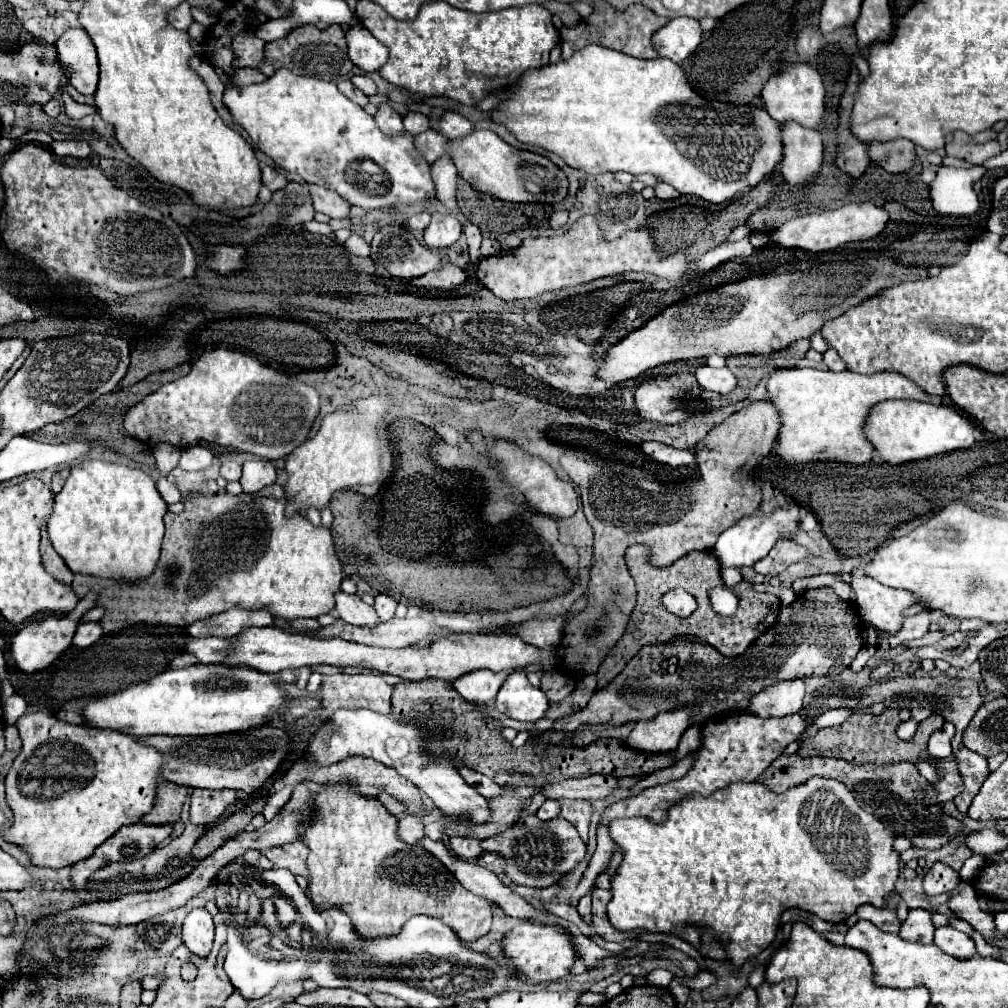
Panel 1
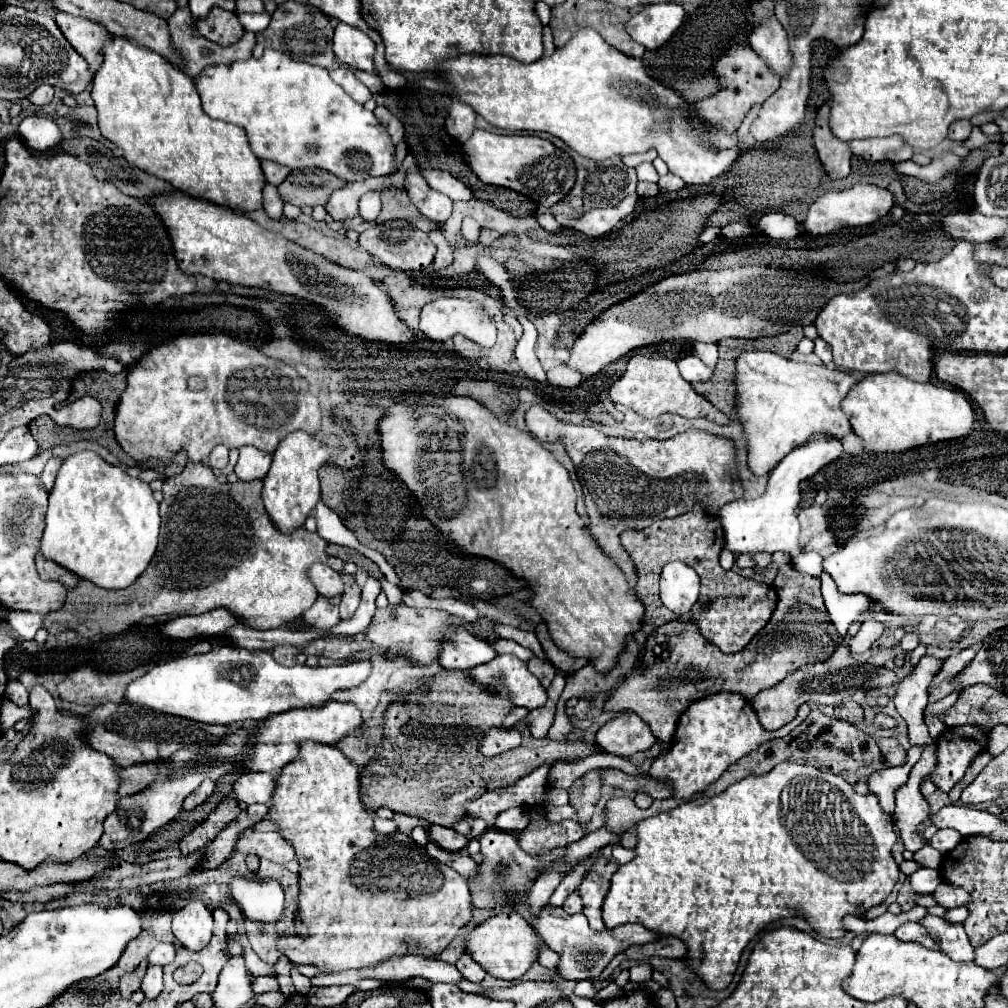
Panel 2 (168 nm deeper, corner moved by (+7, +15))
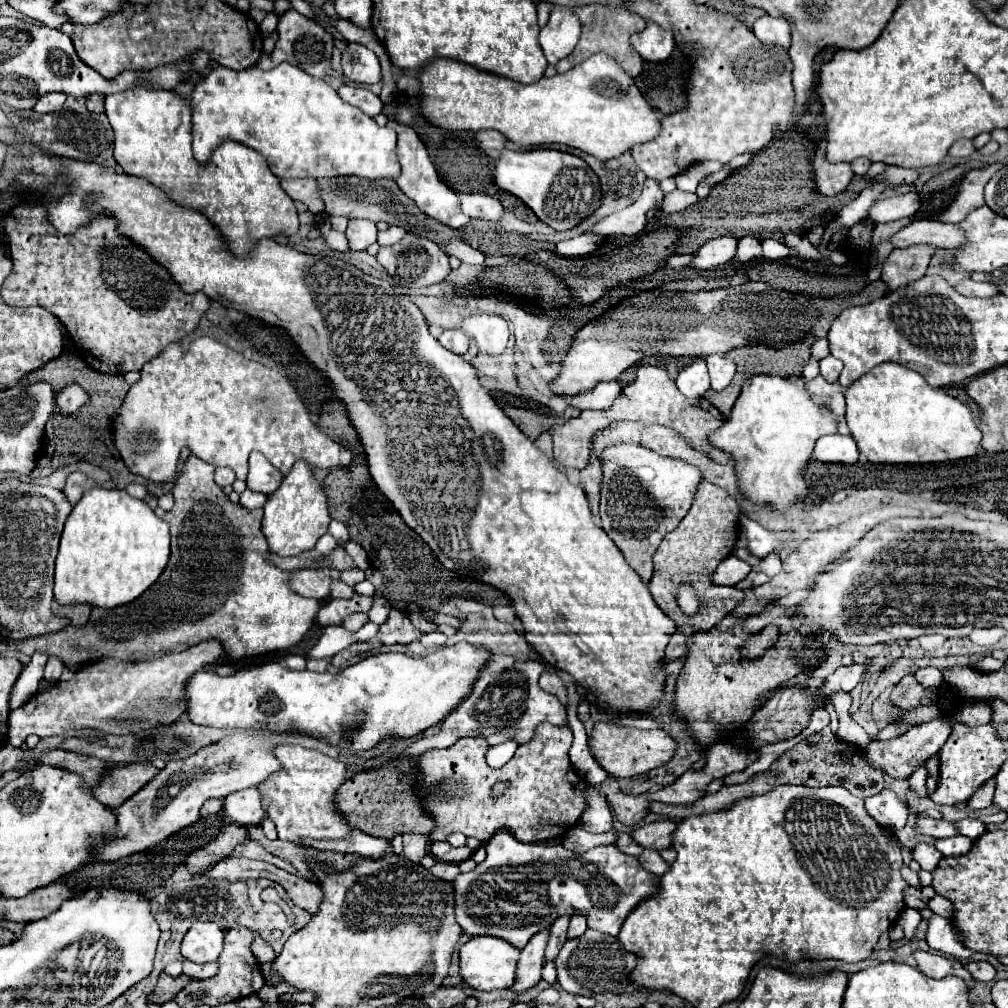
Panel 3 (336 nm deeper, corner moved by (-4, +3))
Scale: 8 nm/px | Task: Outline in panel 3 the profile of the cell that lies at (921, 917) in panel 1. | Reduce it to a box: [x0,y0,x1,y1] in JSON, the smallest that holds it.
[914,951,976,989]

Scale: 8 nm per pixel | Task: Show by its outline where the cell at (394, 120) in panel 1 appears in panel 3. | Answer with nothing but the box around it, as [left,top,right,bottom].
[388,121,470,227]

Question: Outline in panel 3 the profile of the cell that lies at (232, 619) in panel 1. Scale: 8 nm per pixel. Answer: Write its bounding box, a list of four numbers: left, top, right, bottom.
[8,641,222,747]

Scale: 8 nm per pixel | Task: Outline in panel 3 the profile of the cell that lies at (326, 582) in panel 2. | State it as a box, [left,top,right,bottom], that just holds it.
[288,569,330,601]

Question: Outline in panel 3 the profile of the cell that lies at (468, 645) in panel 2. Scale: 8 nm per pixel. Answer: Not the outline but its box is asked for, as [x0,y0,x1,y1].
[419,632,445,647]

